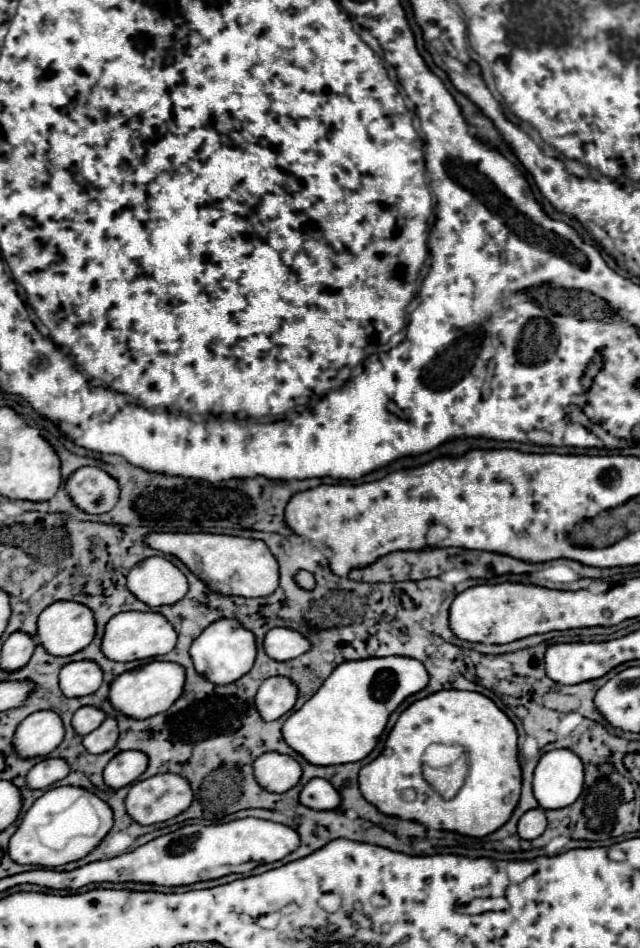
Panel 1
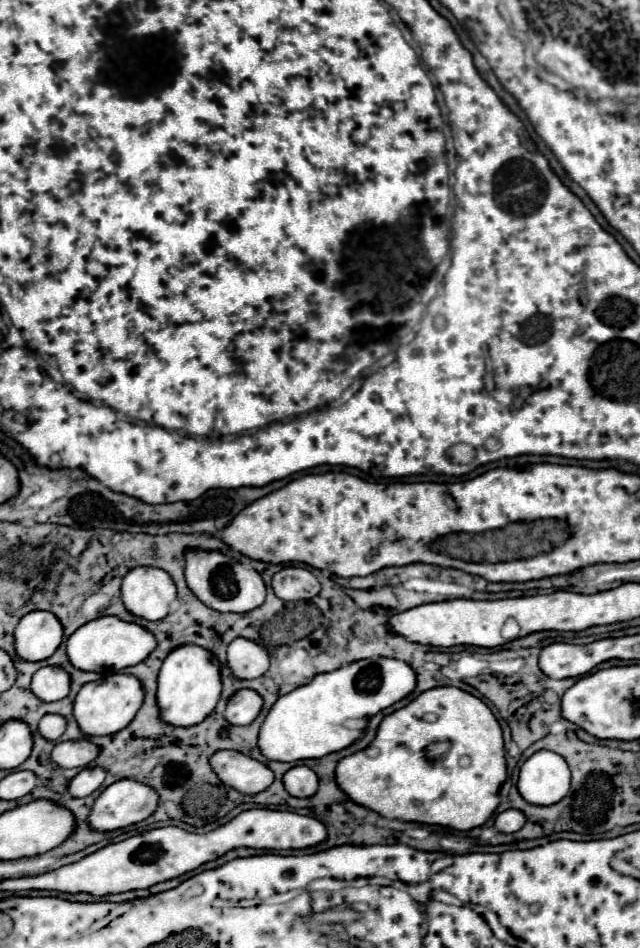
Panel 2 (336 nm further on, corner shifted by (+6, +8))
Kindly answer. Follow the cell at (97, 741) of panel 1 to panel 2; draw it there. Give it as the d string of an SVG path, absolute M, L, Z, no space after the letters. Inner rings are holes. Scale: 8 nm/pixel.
M78 739L78 741L64 741L58 743L52 749L52 759L64 769L70 767L86 767L94 761L96 757L96 747L88 739Z

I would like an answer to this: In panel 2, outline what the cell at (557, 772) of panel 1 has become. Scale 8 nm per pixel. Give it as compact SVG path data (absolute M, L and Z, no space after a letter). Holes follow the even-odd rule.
M536 751L520 767L518 791L532 805L554 805L570 789L570 769L554 751Z

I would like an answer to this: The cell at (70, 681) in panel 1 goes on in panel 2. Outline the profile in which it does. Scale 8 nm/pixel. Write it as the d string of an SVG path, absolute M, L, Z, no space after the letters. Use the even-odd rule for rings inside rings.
M42 667L34 673L30 689L46 703L64 699L70 691L70 675L62 667Z

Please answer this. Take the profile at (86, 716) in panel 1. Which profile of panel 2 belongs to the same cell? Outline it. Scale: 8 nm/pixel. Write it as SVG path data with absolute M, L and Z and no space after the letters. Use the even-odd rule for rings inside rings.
M58 713L44 715L42 721L40 721L40 725L38 725L38 729L40 729L42 737L54 741L54 739L58 739L58 737L64 733L64 729L66 729L66 719L60 717Z

